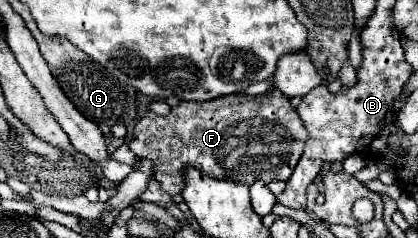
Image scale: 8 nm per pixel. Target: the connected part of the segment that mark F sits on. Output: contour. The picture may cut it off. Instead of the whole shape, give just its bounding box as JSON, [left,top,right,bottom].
[128,90,308,196]

